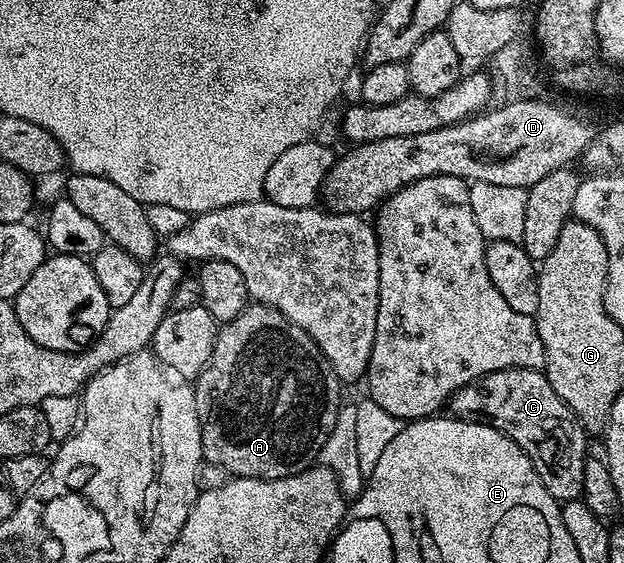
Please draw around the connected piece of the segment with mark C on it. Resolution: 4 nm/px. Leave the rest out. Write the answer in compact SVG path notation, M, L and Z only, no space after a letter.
M510 366L507 370L484 374L477 384L462 386L451 395L449 410L452 415L461 418L486 420L490 425L500 427L508 438L527 451L536 470L547 477L547 491L560 503L582 495L583 473L589 457L589 434L577 421L570 405L557 396L542 369Z

